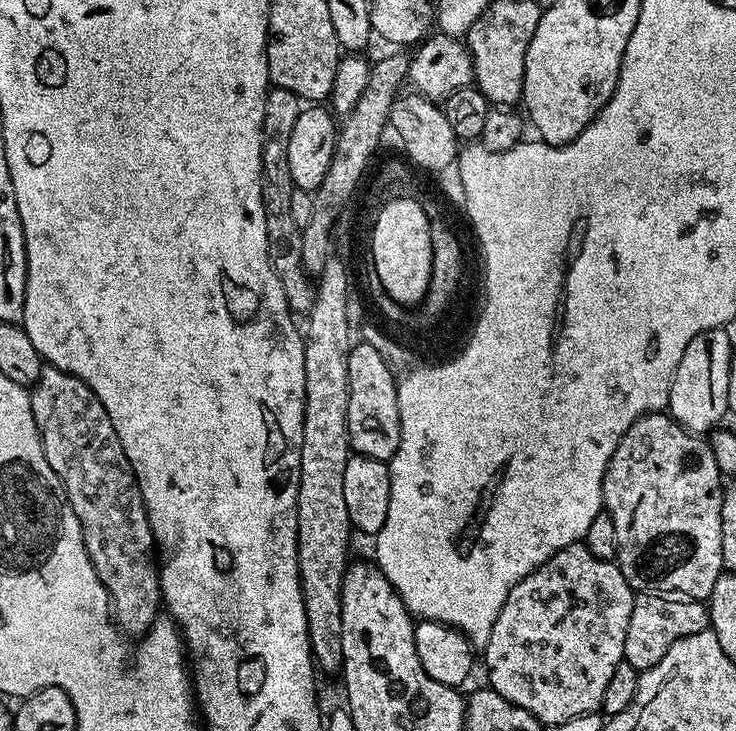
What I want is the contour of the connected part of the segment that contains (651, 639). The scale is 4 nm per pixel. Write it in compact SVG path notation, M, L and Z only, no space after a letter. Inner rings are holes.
M641 592L632 601L630 610L630 626L626 626L626 642L624 643L623 663L634 666L641 673L648 668L653 668L658 662L662 662L662 654L678 642L678 638L686 638L690 634L698 634L709 627L707 603L691 598L685 598L679 594L661 594L658 592Z

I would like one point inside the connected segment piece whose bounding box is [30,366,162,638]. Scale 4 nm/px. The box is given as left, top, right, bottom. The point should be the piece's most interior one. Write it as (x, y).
(79, 440)

